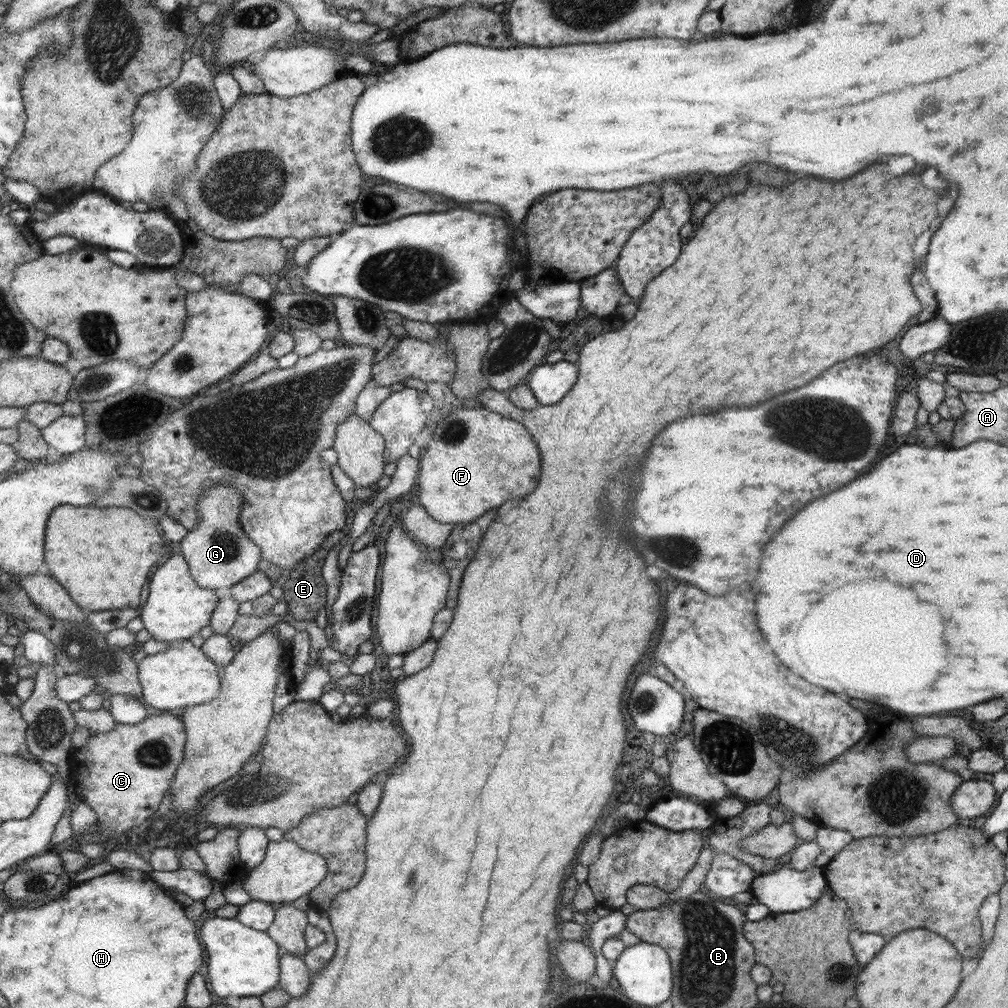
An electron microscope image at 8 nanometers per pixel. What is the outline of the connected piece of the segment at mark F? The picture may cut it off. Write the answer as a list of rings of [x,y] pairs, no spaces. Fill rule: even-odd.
[[[484,407],[454,409],[437,424],[427,445],[426,451],[419,458],[419,504],[439,523],[472,523],[488,510],[512,498],[524,498],[536,488],[540,478],[540,464],[543,459],[540,458],[539,446],[534,442],[534,437],[528,434],[522,422],[503,417]]]

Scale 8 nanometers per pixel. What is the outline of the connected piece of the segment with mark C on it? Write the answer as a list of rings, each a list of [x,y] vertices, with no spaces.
[[[160,712],[160,716],[149,714],[138,724],[118,723],[112,732],[94,733],[83,747],[75,750],[71,766],[73,784],[84,788],[85,801],[98,812],[102,834],[125,834],[133,826],[140,826],[158,810],[162,798],[174,782],[176,770],[183,765],[182,760],[185,760],[184,744],[187,744],[187,732],[184,732],[184,725],[180,718],[169,712]]]

